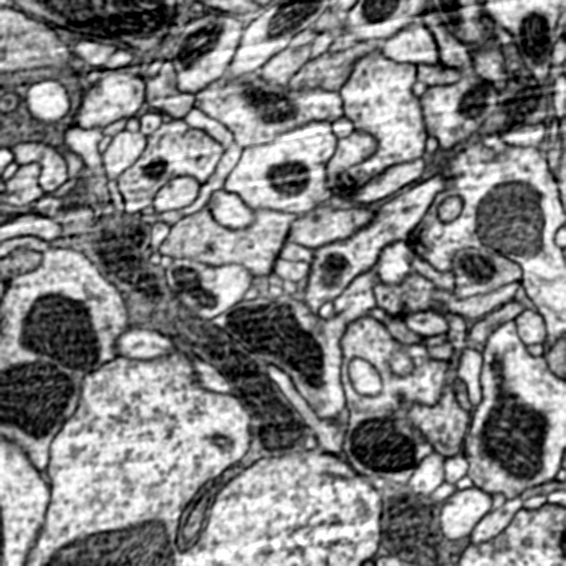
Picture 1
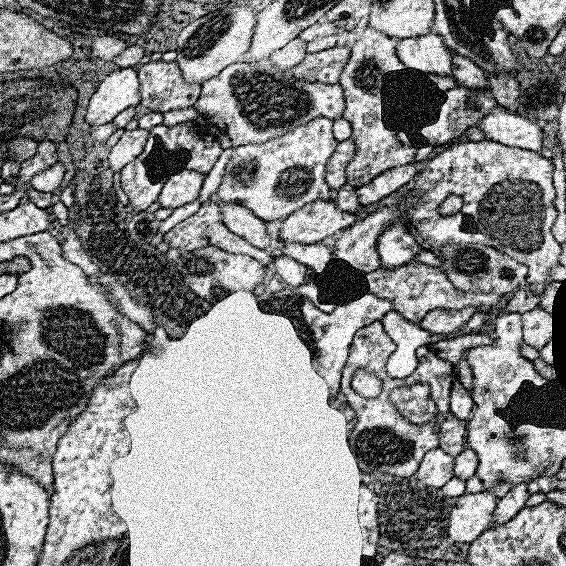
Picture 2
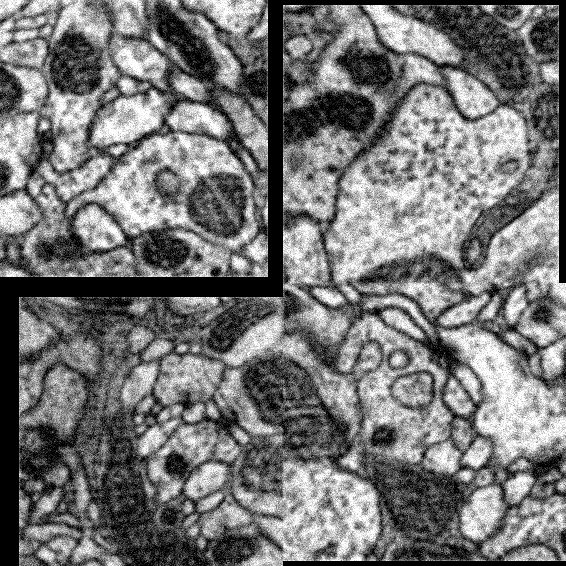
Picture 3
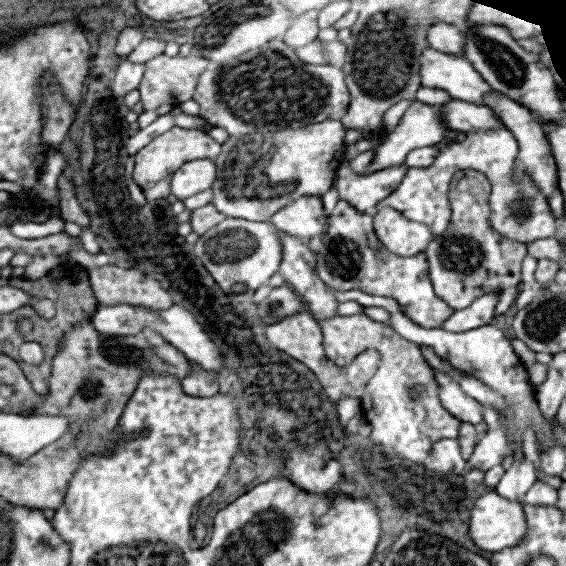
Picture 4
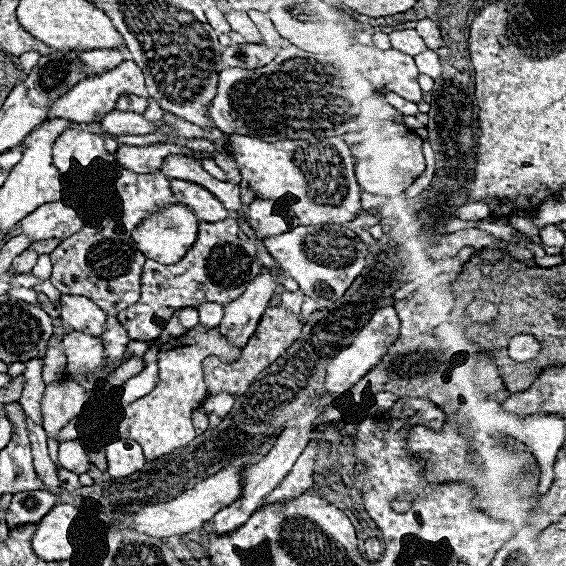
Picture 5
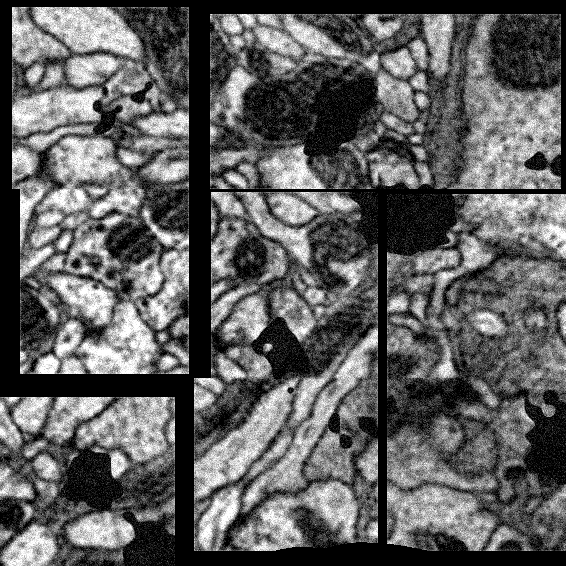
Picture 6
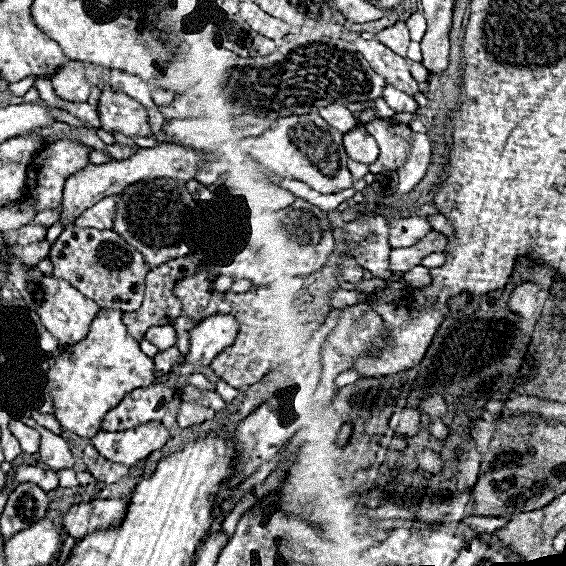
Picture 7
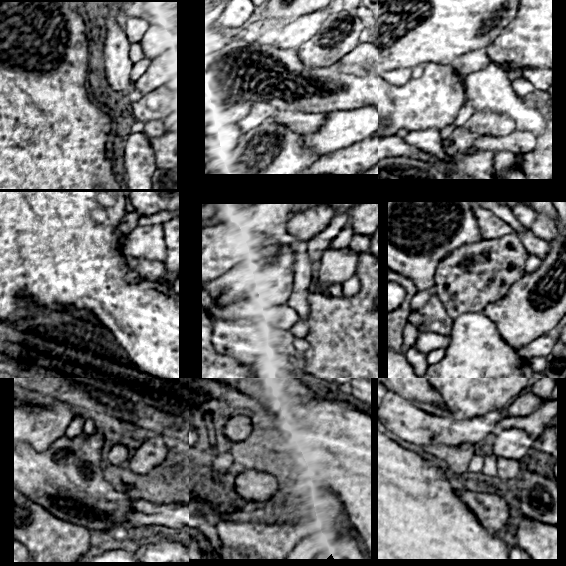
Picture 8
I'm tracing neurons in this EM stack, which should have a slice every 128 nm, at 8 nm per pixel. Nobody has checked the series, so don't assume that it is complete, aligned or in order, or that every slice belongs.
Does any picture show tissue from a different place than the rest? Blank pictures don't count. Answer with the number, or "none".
none

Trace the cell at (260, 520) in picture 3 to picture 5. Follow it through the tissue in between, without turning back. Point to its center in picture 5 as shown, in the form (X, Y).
(241, 317)

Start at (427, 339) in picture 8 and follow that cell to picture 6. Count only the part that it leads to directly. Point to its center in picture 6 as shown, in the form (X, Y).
(184, 326)

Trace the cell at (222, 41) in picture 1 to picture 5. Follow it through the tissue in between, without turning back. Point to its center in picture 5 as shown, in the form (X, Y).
(316, 39)

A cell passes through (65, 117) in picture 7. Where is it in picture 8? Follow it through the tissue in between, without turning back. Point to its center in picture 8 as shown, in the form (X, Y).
(522, 87)

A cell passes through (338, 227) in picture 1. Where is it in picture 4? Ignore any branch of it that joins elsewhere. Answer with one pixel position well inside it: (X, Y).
(304, 218)

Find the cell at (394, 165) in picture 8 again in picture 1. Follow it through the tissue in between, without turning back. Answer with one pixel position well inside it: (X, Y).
(394, 263)

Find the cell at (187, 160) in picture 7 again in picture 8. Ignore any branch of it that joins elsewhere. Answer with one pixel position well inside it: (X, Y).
(477, 165)

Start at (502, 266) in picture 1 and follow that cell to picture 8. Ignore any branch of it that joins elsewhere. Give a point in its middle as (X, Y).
(467, 279)

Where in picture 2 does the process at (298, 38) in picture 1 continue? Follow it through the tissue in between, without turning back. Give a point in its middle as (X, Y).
(319, 31)

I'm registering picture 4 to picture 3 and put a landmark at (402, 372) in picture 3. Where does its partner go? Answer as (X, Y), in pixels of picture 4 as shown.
(402, 378)

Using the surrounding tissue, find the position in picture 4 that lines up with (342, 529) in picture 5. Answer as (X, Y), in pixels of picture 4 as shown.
(227, 521)

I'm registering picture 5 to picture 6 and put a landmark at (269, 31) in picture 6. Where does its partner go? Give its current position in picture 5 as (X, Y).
(252, 25)

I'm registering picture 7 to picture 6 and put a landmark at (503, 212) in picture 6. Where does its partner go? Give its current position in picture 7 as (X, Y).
(491, 197)

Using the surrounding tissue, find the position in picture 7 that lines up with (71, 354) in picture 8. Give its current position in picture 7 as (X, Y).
(479, 348)

